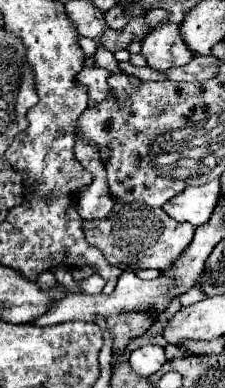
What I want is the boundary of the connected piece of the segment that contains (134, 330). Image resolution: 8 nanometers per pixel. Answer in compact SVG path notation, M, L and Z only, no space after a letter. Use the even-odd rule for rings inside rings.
M122 313L108 319L107 326L114 335L114 355L116 351L126 349L130 339L140 337L150 327L150 321L154 321L154 317L148 313Z

